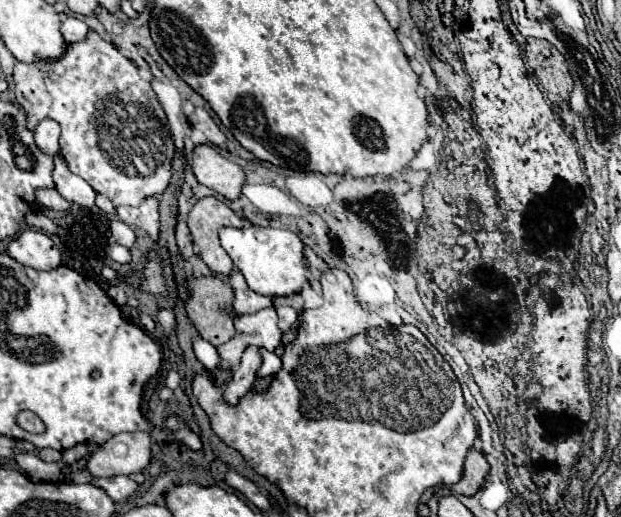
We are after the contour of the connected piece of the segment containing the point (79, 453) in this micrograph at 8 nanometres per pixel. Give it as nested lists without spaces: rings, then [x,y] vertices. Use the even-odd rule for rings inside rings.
[[[77,444],[73,448],[62,451],[62,460],[66,464],[71,464],[74,461],[85,458],[88,455],[88,448],[86,444]]]

